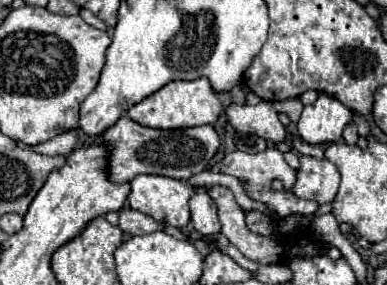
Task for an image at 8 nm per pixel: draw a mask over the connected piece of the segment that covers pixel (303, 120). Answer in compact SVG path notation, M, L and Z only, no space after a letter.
M320 95L316 103L304 107L298 121L298 133L302 141L310 145L336 143L340 141L344 127L352 121L354 115L348 107L330 95Z

